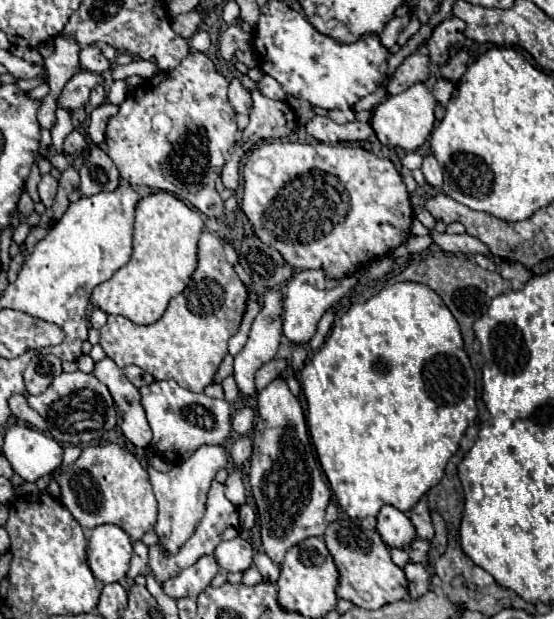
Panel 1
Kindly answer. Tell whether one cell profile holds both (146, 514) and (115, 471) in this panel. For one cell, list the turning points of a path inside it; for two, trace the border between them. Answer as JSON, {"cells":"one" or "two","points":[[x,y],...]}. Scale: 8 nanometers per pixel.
{"cells":"one","points":[[124,508]]}

